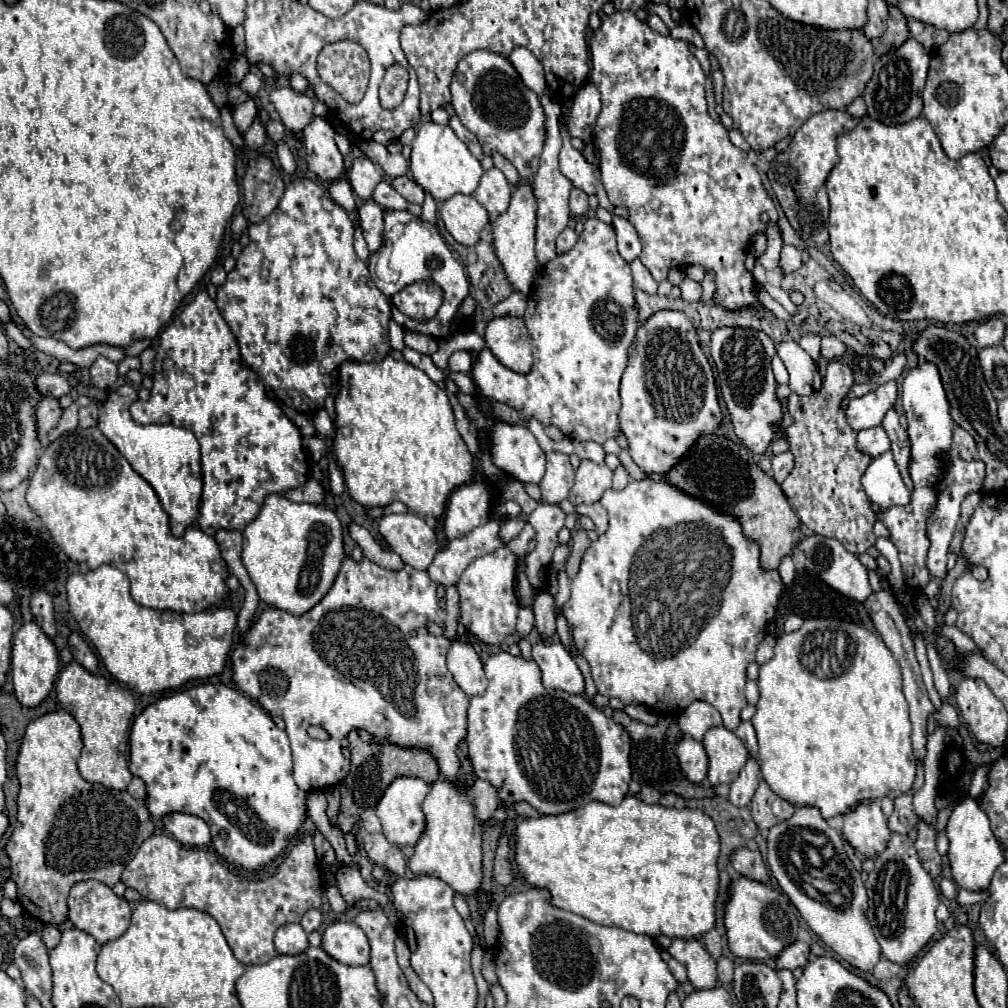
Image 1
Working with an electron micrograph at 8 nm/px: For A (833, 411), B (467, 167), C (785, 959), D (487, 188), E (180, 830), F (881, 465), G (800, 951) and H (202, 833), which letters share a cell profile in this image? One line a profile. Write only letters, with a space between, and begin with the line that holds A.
A
B
C G
D
E H
F

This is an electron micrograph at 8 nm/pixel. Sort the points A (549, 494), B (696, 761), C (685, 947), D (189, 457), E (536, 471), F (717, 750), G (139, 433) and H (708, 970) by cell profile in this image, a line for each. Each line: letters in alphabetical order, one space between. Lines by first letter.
A
B
C H
D G
E
F

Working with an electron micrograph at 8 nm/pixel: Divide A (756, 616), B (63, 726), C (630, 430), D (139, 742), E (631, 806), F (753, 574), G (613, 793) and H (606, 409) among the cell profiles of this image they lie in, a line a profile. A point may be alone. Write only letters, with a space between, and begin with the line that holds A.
A F
B
C
D
E
G
H

